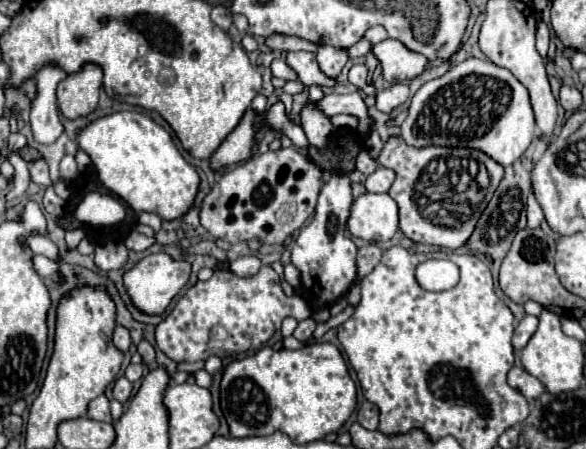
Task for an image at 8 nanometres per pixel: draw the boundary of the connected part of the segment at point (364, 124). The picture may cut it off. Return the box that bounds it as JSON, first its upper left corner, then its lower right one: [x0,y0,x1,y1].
[319,91,373,135]

